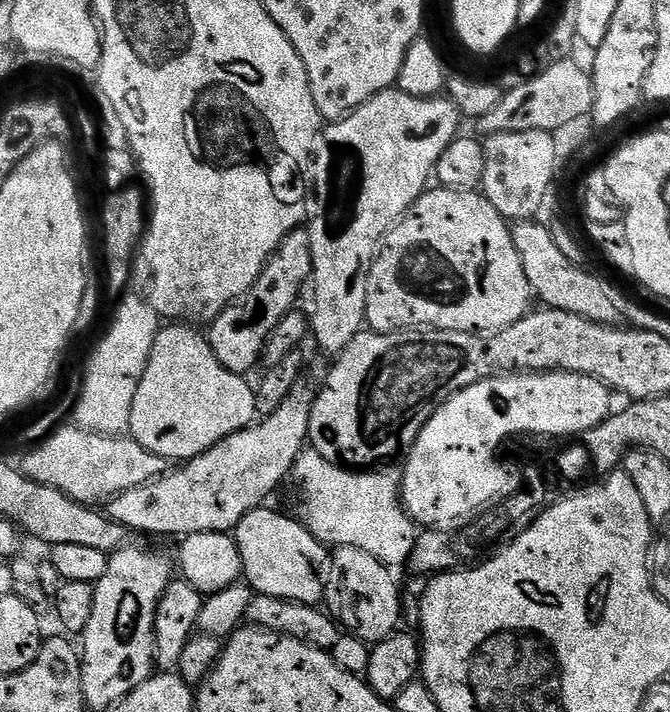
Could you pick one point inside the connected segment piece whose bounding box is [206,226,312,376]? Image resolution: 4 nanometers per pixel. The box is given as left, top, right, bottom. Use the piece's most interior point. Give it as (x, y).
(238, 337)

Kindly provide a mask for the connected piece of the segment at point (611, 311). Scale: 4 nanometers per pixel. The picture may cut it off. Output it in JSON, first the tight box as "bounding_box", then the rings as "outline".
{"bounding_box":[512,219,647,326],"outline":[[[530,219],[517,223],[512,228],[512,241],[518,250],[518,258],[522,258],[522,270],[526,270],[528,285],[532,287],[535,299],[541,300],[541,305],[578,314],[595,324],[628,326],[633,322],[644,322],[640,320],[647,318],[646,309],[632,304],[631,298],[610,281],[568,262],[555,245],[552,228],[536,223],[540,222]]]}

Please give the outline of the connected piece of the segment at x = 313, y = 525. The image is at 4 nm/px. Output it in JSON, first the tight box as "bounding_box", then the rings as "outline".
{"bounding_box":[294,450,417,570],"outline":[[[305,450],[296,459],[294,480],[300,487],[300,508],[304,511],[302,523],[314,539],[325,546],[339,546],[341,549],[356,549],[372,555],[385,567],[396,570],[399,564],[406,564],[416,548],[417,525],[404,511],[400,498],[401,473],[396,470],[349,470],[332,464],[315,450]]]}

